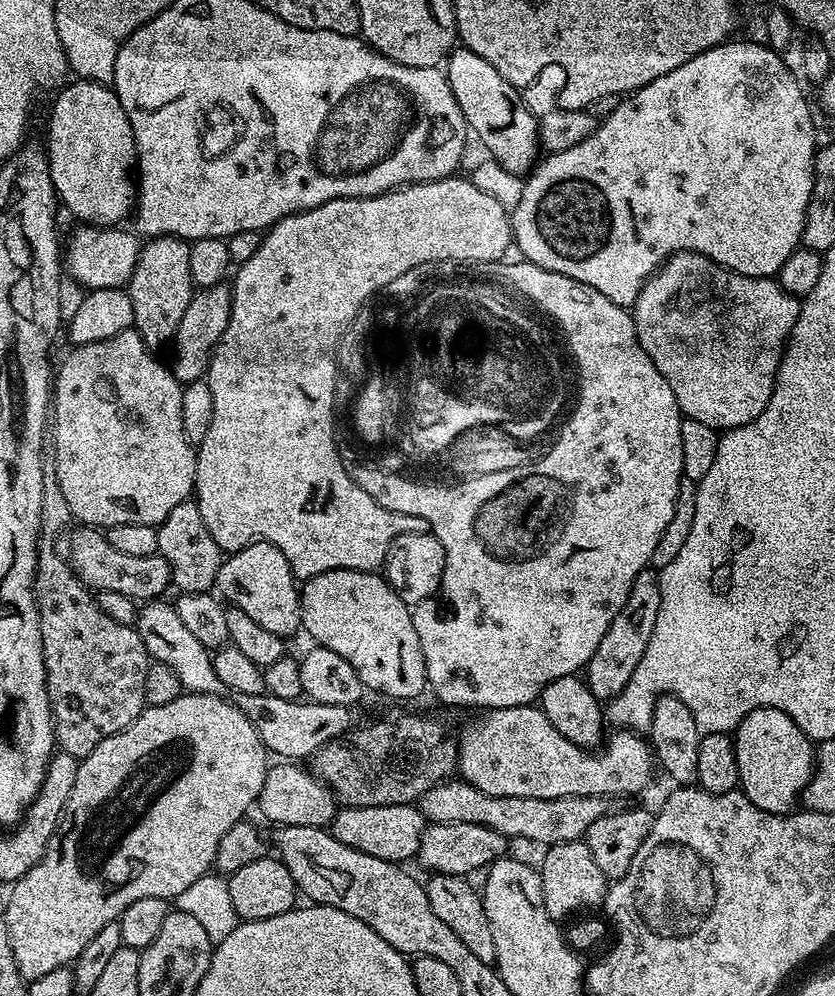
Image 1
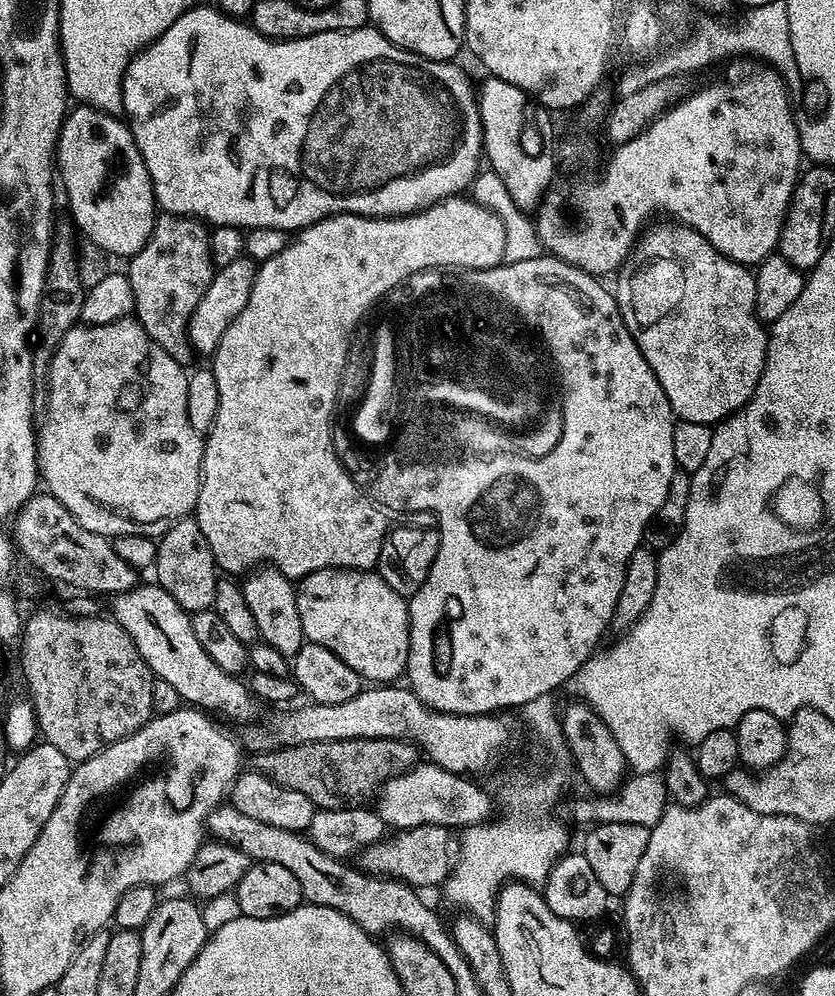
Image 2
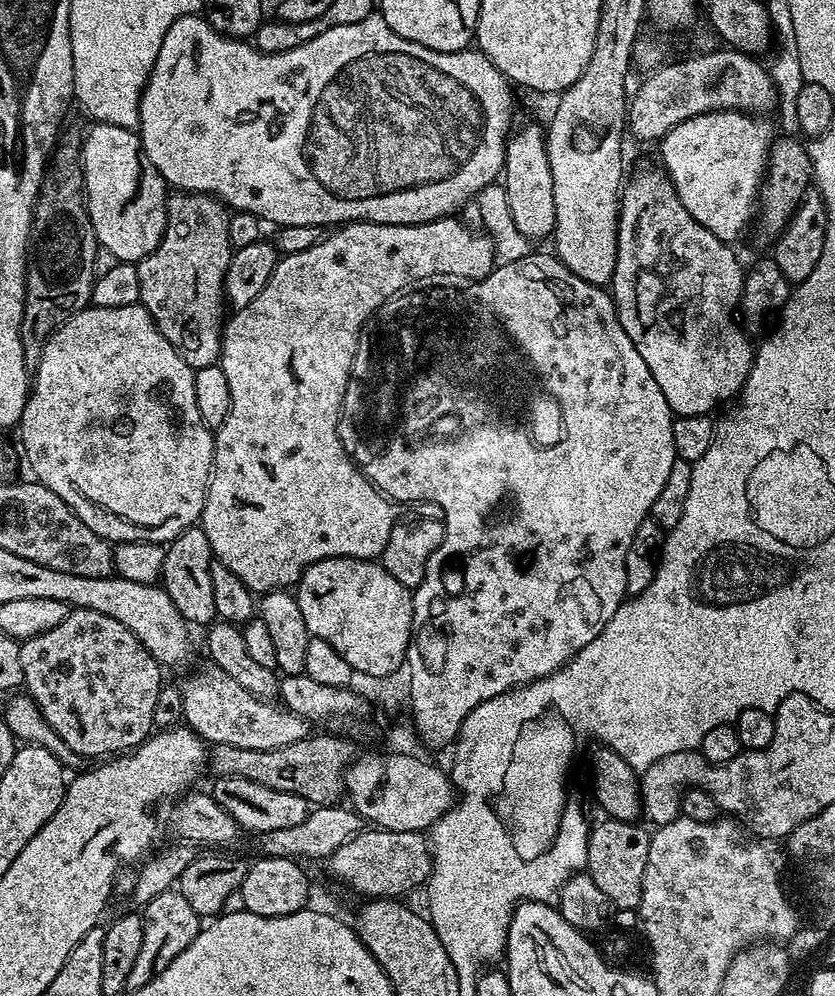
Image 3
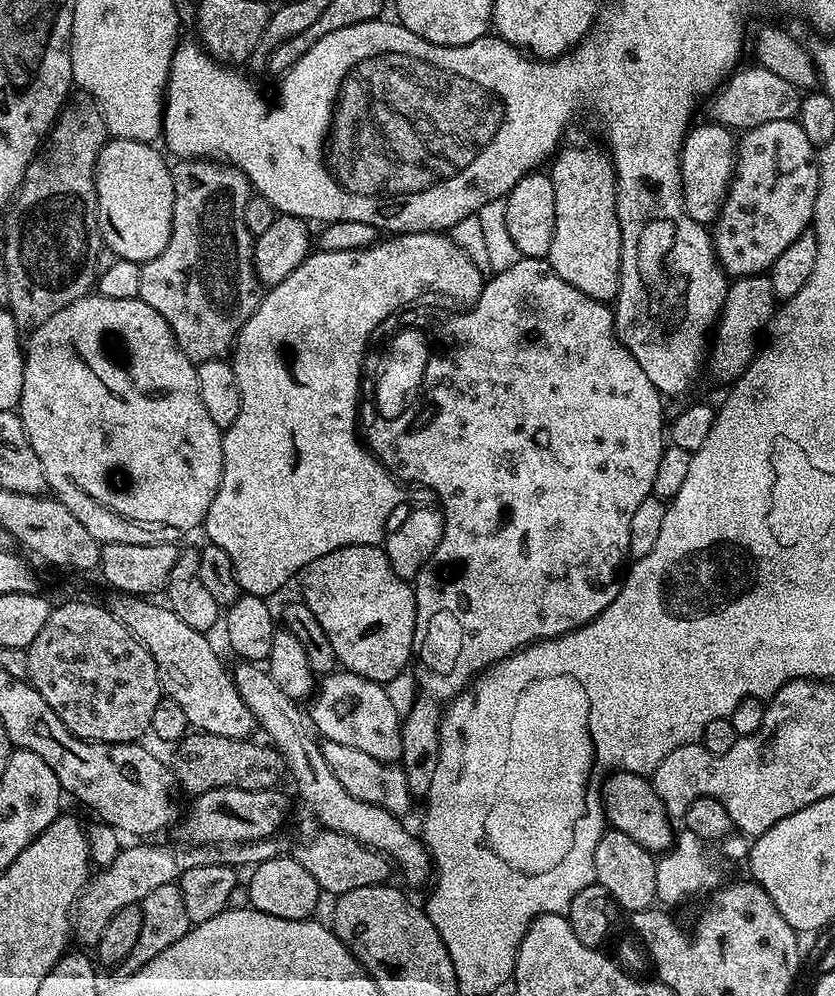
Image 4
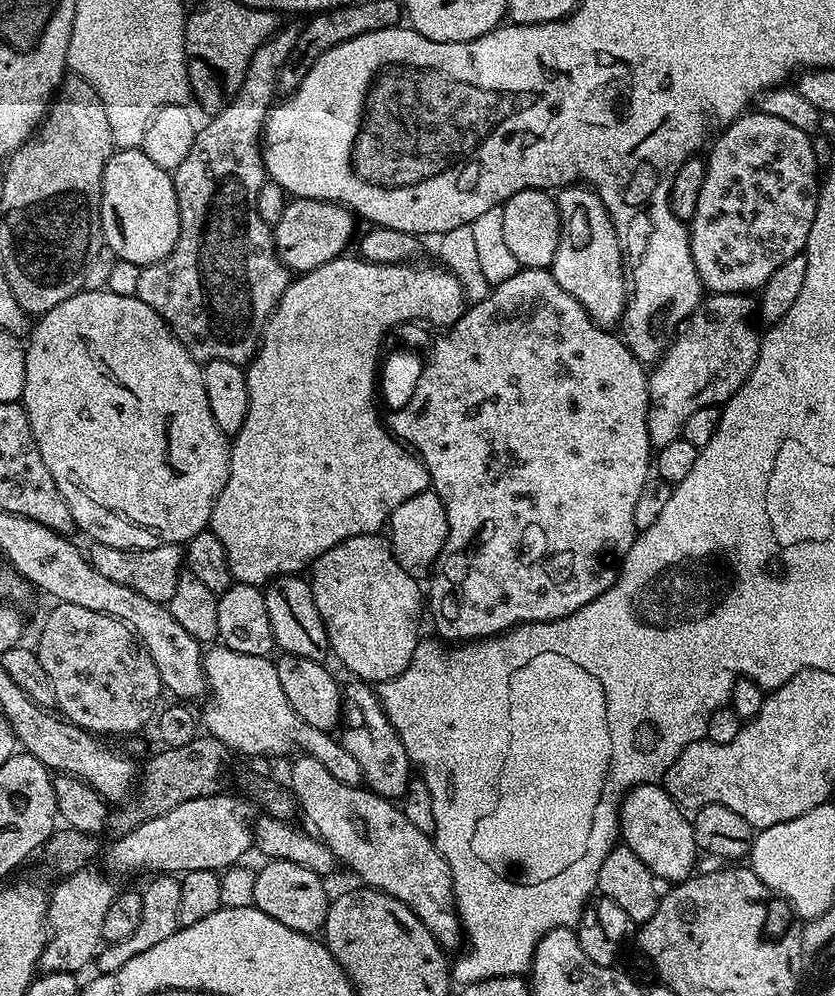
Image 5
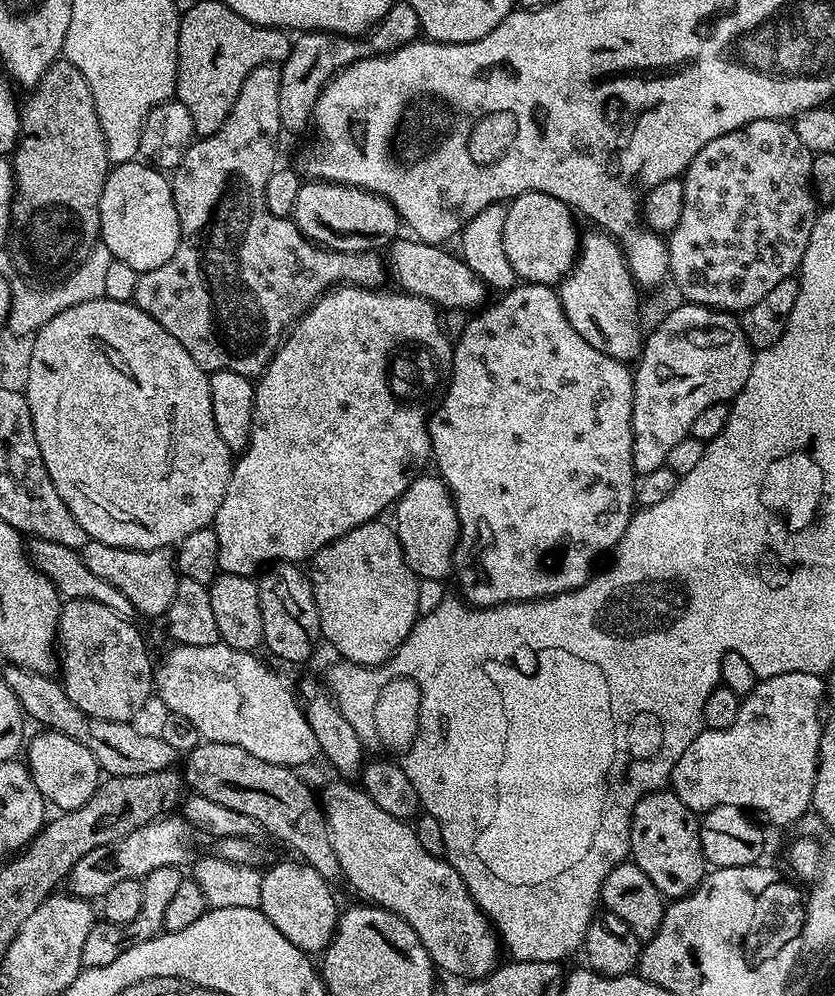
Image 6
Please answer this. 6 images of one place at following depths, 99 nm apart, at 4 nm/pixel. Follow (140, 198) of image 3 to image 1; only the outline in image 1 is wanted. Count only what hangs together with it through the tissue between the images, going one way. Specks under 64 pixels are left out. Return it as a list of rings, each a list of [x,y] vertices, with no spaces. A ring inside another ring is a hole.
[[[73,79],[71,82],[65,83],[63,87],[55,93],[56,101],[52,104],[52,117],[48,120],[48,144],[46,143],[46,151],[48,153],[48,165],[50,166],[50,178],[56,187],[56,194],[61,205],[64,204],[73,212],[74,215],[88,226],[120,226],[125,223],[124,219],[131,217],[134,212],[136,202],[137,185],[134,183],[134,169],[137,167],[136,158],[136,139],[132,133],[130,126],[130,118],[126,114],[126,110],[122,110],[122,102],[116,96],[116,89],[107,83],[99,80],[82,80]]]

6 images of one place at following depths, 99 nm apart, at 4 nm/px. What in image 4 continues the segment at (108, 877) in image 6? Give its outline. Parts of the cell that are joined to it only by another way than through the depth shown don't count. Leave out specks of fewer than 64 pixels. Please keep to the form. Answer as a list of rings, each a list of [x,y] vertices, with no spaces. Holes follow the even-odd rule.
[[[219,788],[199,793],[192,813],[184,824],[184,832],[193,844],[245,844],[276,836],[288,816],[288,800],[280,790],[238,790]]]

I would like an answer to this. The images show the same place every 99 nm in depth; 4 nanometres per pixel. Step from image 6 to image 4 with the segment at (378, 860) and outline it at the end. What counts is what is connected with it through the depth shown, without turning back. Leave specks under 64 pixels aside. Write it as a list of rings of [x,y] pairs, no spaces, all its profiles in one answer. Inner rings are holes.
[[[240,662],[237,668],[231,669],[232,680],[236,683],[238,694],[242,694],[242,698],[246,702],[246,706],[250,710],[250,714],[254,714],[259,731],[265,732],[269,736],[271,747],[278,749],[280,757],[284,760],[284,767],[290,773],[292,772],[292,780],[296,783],[296,792],[304,799],[304,804],[321,820],[323,827],[329,832],[341,832],[350,838],[354,838],[358,842],[362,842],[367,848],[374,848],[378,852],[384,853],[389,861],[404,875],[404,880],[408,884],[424,884],[429,883],[430,877],[433,875],[432,858],[428,855],[428,849],[425,848],[423,839],[419,835],[416,836],[412,832],[404,829],[404,820],[401,817],[393,815],[392,812],[382,810],[377,804],[362,802],[362,798],[354,798],[354,794],[346,794],[346,790],[342,786],[342,782],[338,782],[338,778],[334,778],[334,774],[330,770],[330,766],[326,766],[326,758],[322,758],[322,750],[318,743],[318,736],[310,727],[309,717],[306,715],[297,701],[292,700],[286,694],[286,690],[282,690],[282,686],[278,686],[278,682],[274,682],[274,678],[270,675],[267,667],[261,666],[256,662]]]

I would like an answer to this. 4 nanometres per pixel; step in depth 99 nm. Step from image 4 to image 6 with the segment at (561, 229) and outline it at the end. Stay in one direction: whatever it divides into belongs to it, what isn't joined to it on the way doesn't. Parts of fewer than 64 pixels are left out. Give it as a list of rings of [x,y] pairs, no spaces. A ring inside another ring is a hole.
[[[592,230],[579,237],[578,255],[571,272],[560,281],[558,295],[560,305],[564,311],[565,318],[594,346],[594,350],[602,350],[602,354],[610,354],[610,358],[632,362],[640,355],[640,349],[644,346],[645,333],[640,332],[640,300],[636,297],[638,285],[632,279],[632,272],[628,268],[628,261],[624,249],[613,237],[603,230]]]

